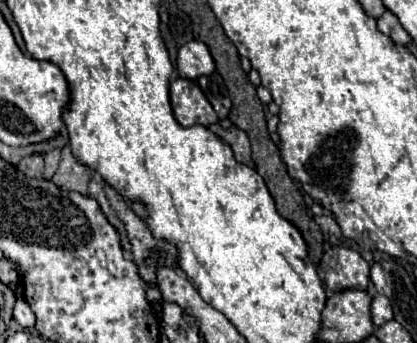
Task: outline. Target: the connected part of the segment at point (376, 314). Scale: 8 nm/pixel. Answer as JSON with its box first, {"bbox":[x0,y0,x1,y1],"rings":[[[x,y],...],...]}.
{"bbox":[371,296,393,326],"rings":[[[375,296],[371,302],[371,320],[375,326],[381,326],[389,320],[393,320],[393,310],[391,304],[385,296]]]}

